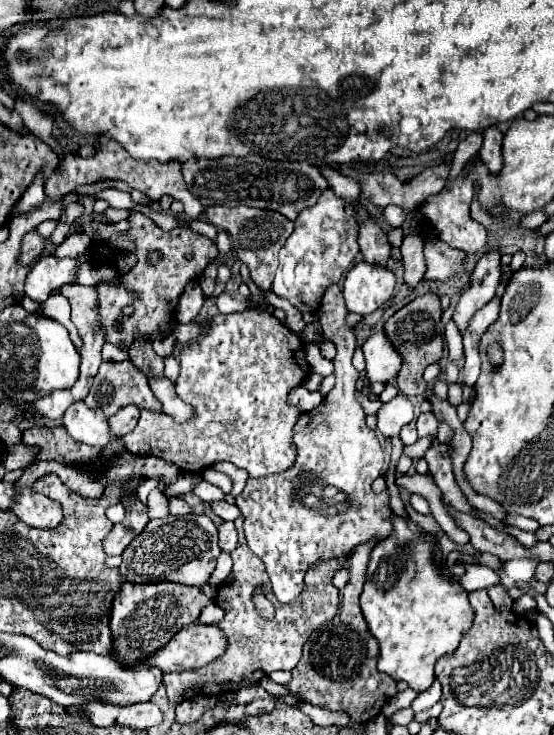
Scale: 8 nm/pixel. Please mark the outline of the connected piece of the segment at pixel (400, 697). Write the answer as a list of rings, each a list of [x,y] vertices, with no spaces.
[[[407,688],[407,690],[395,694],[395,696],[383,706],[383,716],[389,718],[393,712],[397,712],[397,710],[401,710],[401,708],[409,708],[415,698],[417,698],[417,692],[411,690],[411,688]]]

